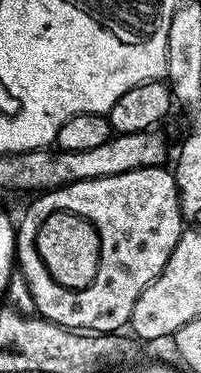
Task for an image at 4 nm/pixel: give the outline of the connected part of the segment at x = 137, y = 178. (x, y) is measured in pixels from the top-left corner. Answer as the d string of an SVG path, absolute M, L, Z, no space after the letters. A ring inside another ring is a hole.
M162 165L137 167L108 177L68 183L31 199L34 200L30 208L16 223L16 267L26 278L35 312L50 323L73 327L75 331L121 332L129 324L136 297L140 297L164 265L168 265L168 257L172 257L172 249L176 249L176 241L180 241L184 230L184 208L173 170ZM56 207L68 207L68 213L88 223L96 235L96 269L86 287L60 287L54 277L44 271L34 251L32 235L36 223L42 223L42 213Z

